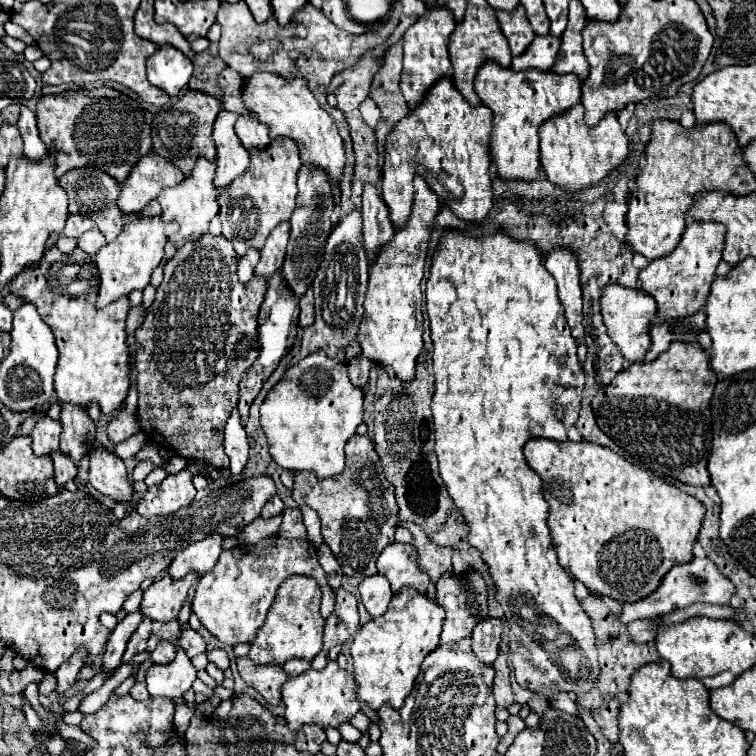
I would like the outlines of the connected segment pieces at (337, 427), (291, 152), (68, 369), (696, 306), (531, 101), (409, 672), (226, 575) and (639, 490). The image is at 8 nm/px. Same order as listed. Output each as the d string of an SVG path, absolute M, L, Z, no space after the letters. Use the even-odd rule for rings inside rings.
M311 352L299 364L291 366L285 376L273 386L261 404L261 428L269 442L269 452L281 468L309 470L319 478L333 476L345 466L345 444L363 422L363 388L353 386L347 374L347 364L325 356L325 352Z
M275 138L269 148L249 148L251 164L245 174L237 176L225 192L217 194L219 218L223 224L223 236L233 242L233 248L243 256L249 248L261 250L269 232L283 220L291 218L297 196L297 172L301 166L297 144L289 138Z
M53 246L45 252L39 264L25 268L21 276L13 278L13 294L33 302L57 338L59 362L55 372L55 392L59 402L97 402L101 412L111 416L121 410L131 386L131 362L125 332L125 320L131 304L129 298L123 296L107 308L95 308L99 282L101 278L97 276L97 266L89 254L79 248L71 254L63 254Z
M691 222L685 226L683 238L677 244L677 248L663 258L655 258L649 262L645 270L639 274L641 288L649 292L649 296L657 302L657 316L653 318L653 324L661 324L667 318L681 318L697 314L705 304L709 296L711 282L715 278L715 268L721 260L725 240L725 226L717 222Z
M489 60L475 76L475 92L493 110L489 146L499 176L505 180L535 180L539 174L539 124L581 100L581 80L573 74L553 74L537 68L515 72Z
M405 588L405 592L393 596L387 612L361 626L353 640L351 658L355 666L355 680L359 684L357 698L365 700L373 710L383 704L401 708L415 678L419 676L423 658L439 644L443 620L445 610L427 594Z
M271 536L269 540L261 540L261 544L243 544L243 546L235 546L231 550L223 550L213 572L207 572L205 576L201 576L195 584L195 598L193 598L193 612L199 616L201 624L223 644L227 646L235 646L239 642L251 642L255 638L257 628L263 626L269 604L273 602L279 584L289 576L289 574L307 574L311 578L315 578L321 586L323 592L323 600L321 600L321 616L329 618L333 608L335 608L335 592L331 590L331 586L327 584L327 576L319 564L319 556L317 556L317 548L307 540L307 538L281 538L281 536Z
M529 440L525 444L527 464L541 476L543 494L549 504L549 530L559 564L581 580L593 594L605 594L617 602L635 602L649 596L671 566L693 558L693 544L705 514L703 504L667 480L627 462L611 448L581 440Z

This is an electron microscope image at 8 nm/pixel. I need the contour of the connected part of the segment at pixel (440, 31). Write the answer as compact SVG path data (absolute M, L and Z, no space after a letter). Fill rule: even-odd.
M433 6L433 8L425 8L423 16L419 16L405 32L401 92L409 108L413 108L423 98L423 94L433 86L433 82L437 82L441 76L453 76L453 68L449 62L449 54L447 54L447 42L449 42L449 34L453 32L453 28L455 28L453 12L449 12L449 8L445 6Z

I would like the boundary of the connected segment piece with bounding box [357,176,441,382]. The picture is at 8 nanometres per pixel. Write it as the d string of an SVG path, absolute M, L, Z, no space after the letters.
M415 176L415 198L413 198L413 208L409 214L409 220L403 228L397 228L393 234L393 240L381 250L381 256L373 264L369 264L369 288L367 288L367 298L363 302L365 316L359 324L359 344L361 352L365 358L381 362L385 368L391 368L401 380L409 382L415 376L415 360L423 348L423 296L421 296L421 278L423 278L423 266L425 266L425 256L427 256L427 244L429 244L429 232L433 228L433 218L439 212L439 196L427 186L423 176Z

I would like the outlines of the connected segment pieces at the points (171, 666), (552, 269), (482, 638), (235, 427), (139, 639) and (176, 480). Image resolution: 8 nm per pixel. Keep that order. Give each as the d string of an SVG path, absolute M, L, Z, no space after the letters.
M175 642L175 658L169 664L151 664L145 672L147 690L151 696L165 696L165 698L181 698L197 678L197 670L193 668L189 656Z
M553 248L545 258L545 268L557 282L561 304L565 306L565 316L571 326L571 334L577 344L583 340L583 292L579 282L579 258L571 248Z
M487 618L473 628L471 640L473 640L473 652L483 664L493 664L493 660L499 656L499 644L503 636L503 620L501 618Z
M237 406L233 408L225 424L225 452L231 460L231 466L229 466L231 474L239 474L247 462L249 444L247 444L245 426L241 424L241 416L237 414Z
M145 620L139 624L139 628L133 632L131 640L127 642L127 650L123 654L123 662L129 662L135 654L143 652L147 648L147 638L151 636L151 628L153 628L153 620Z
M183 468L177 474L169 474L159 486L147 488L137 504L141 516L165 516L173 514L183 506L189 506L195 498L195 486L191 482L193 474L189 468Z

